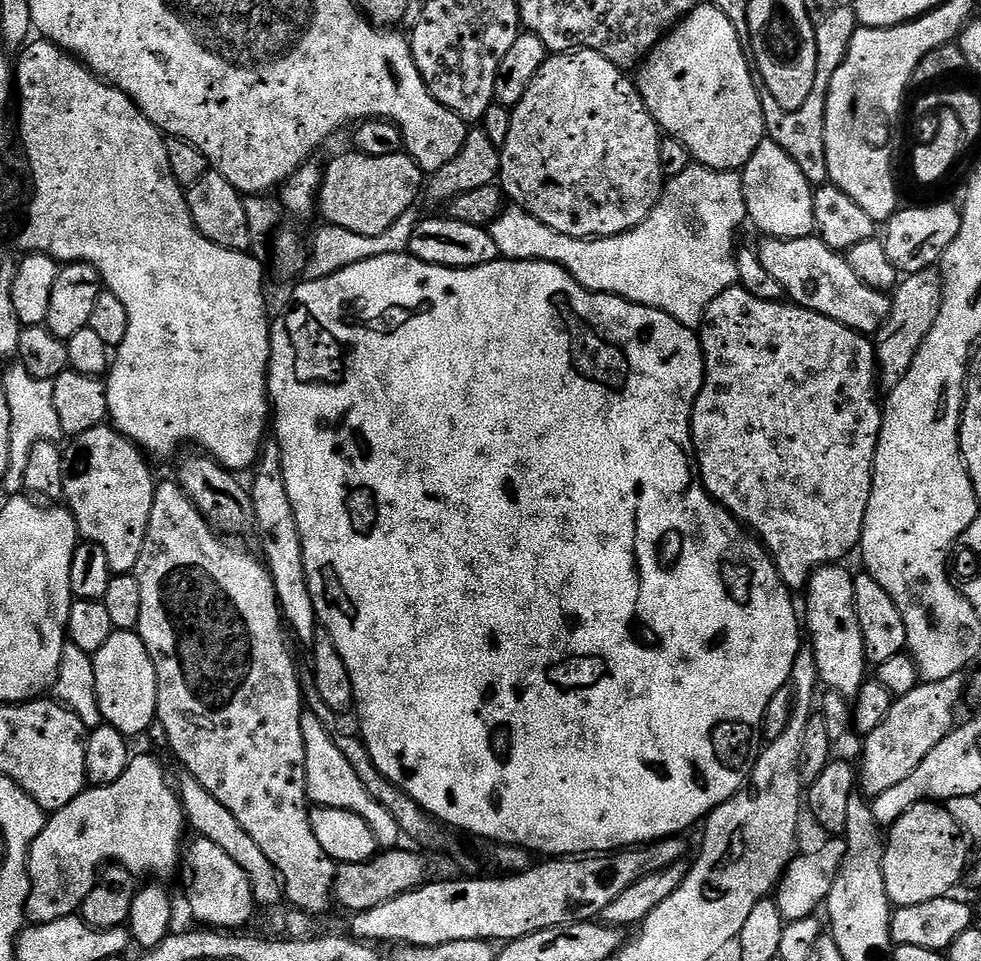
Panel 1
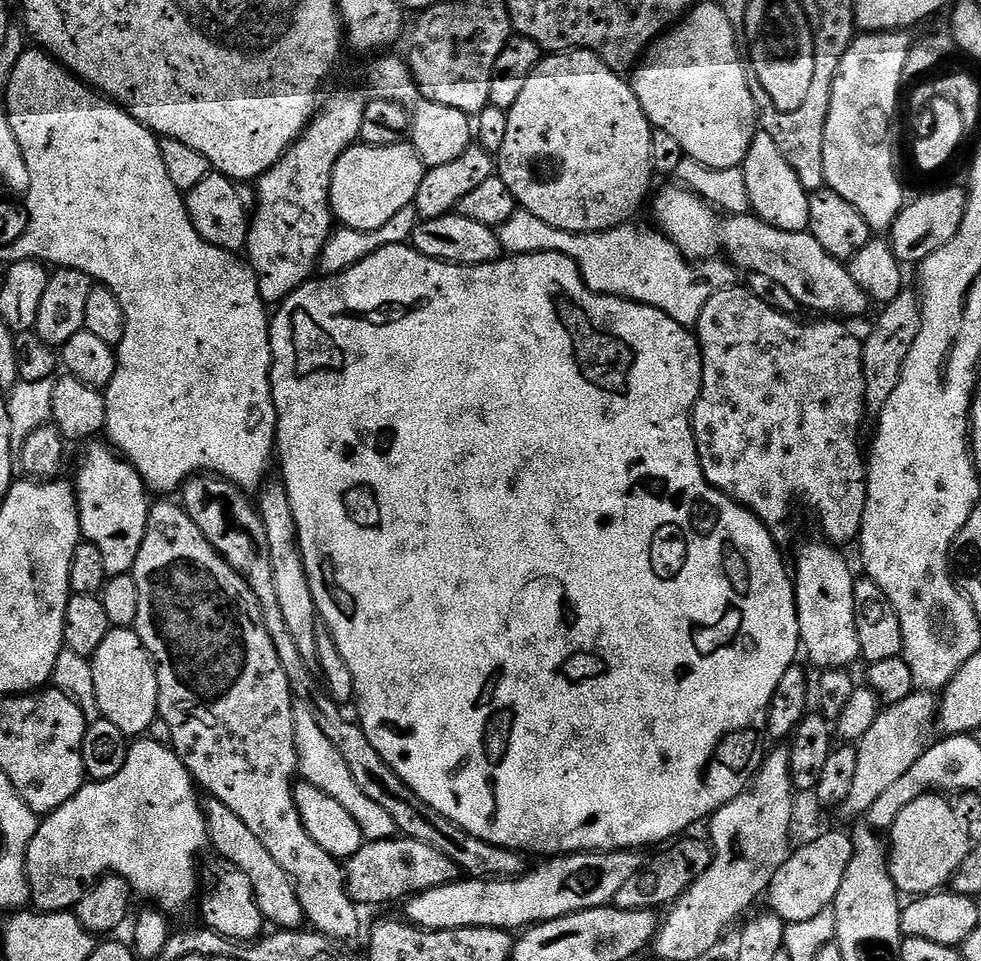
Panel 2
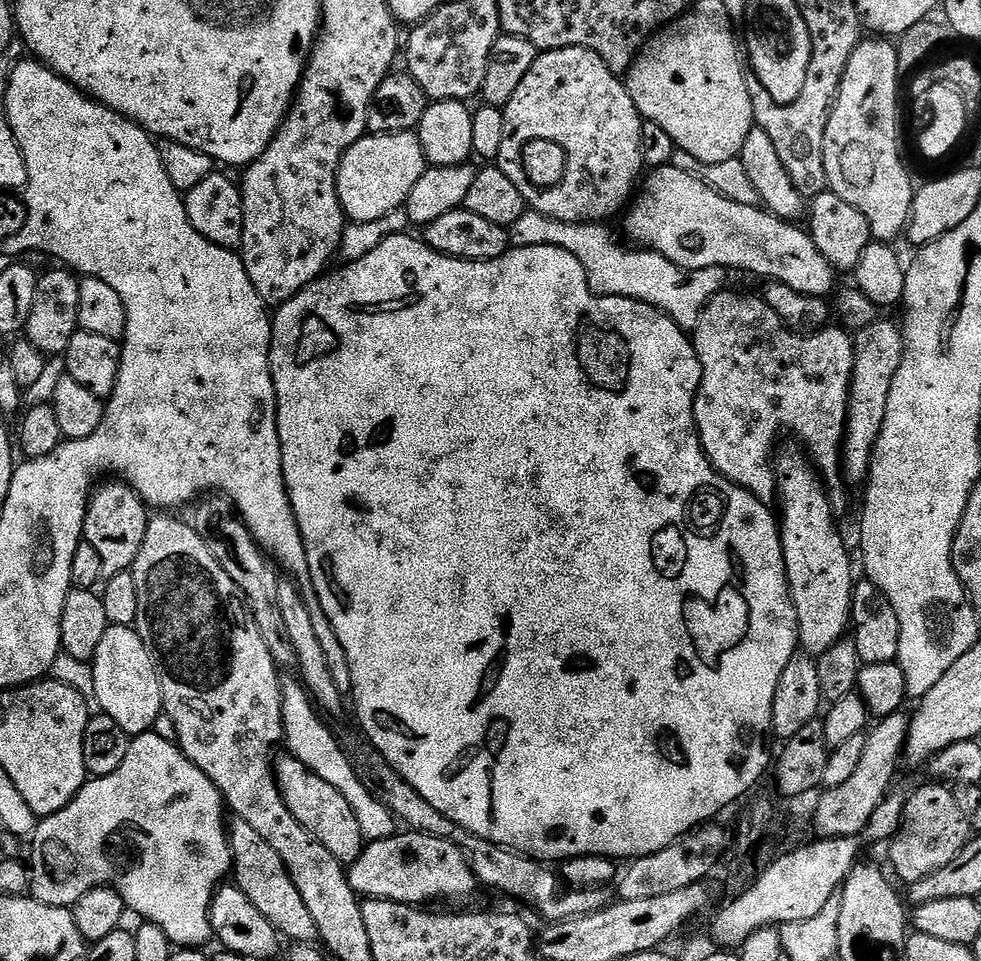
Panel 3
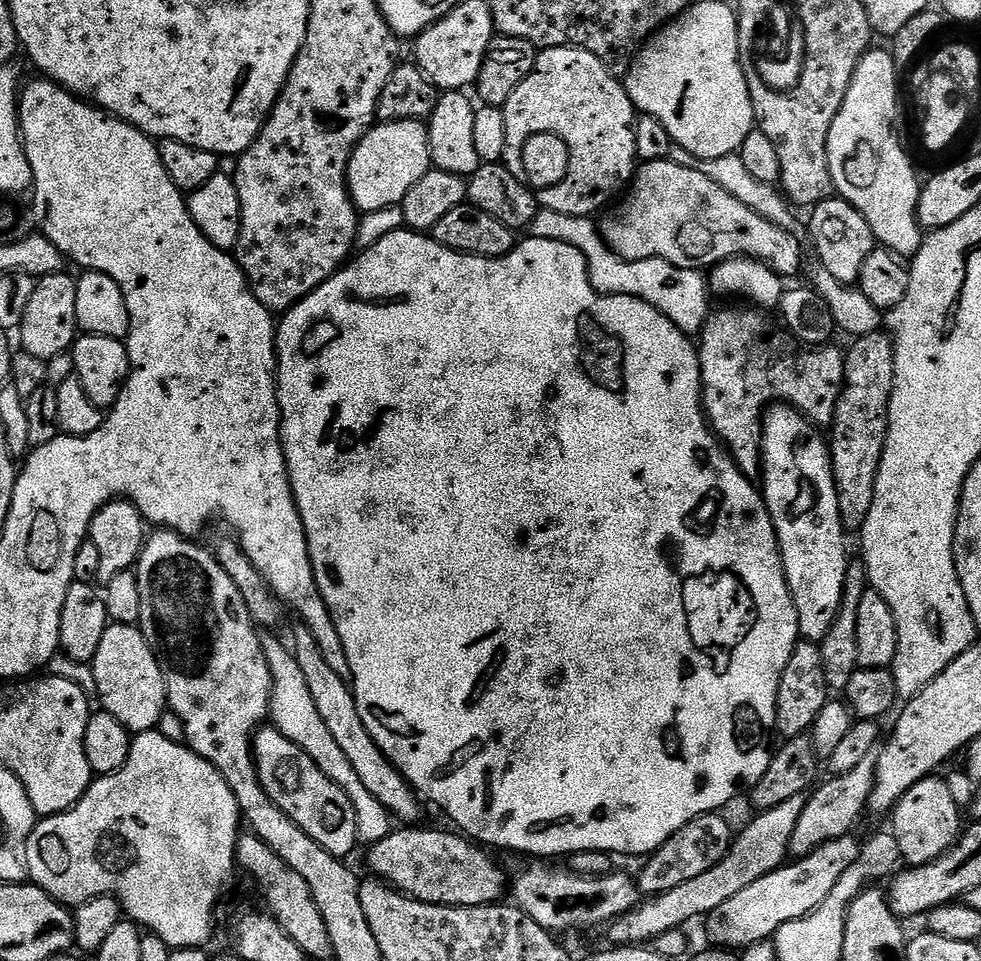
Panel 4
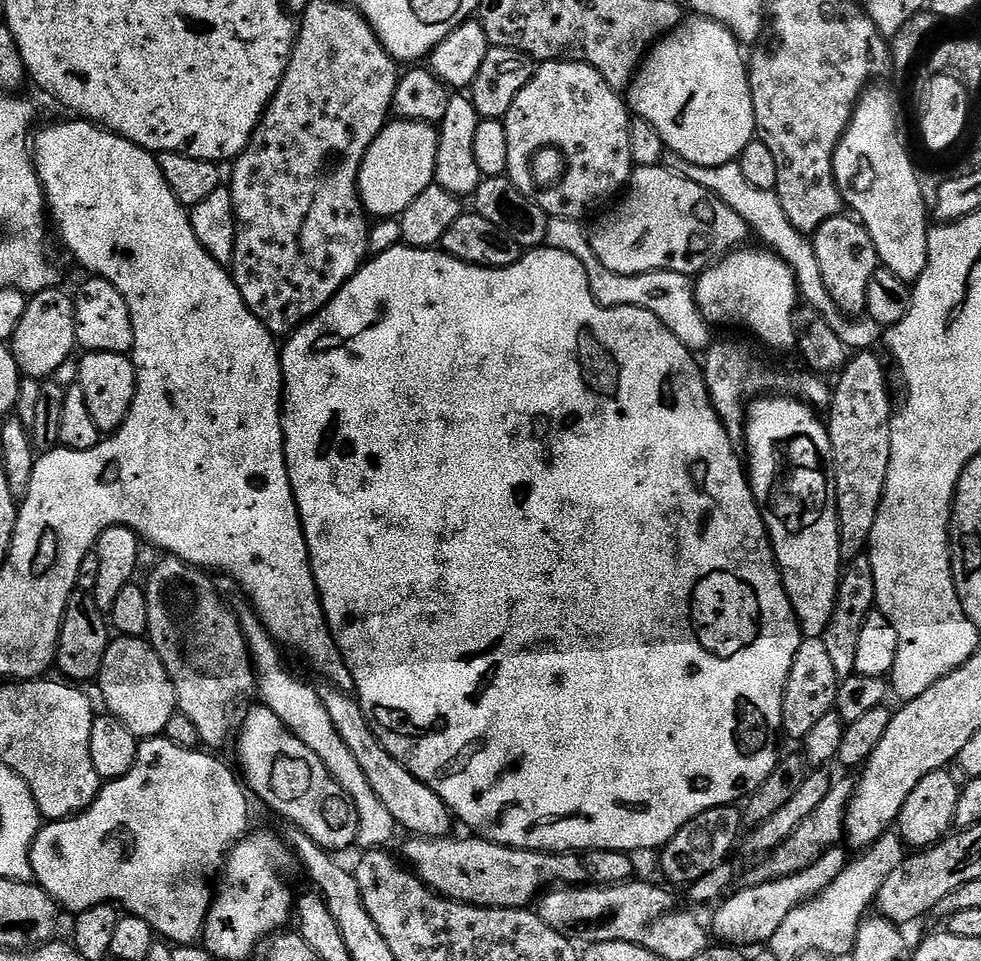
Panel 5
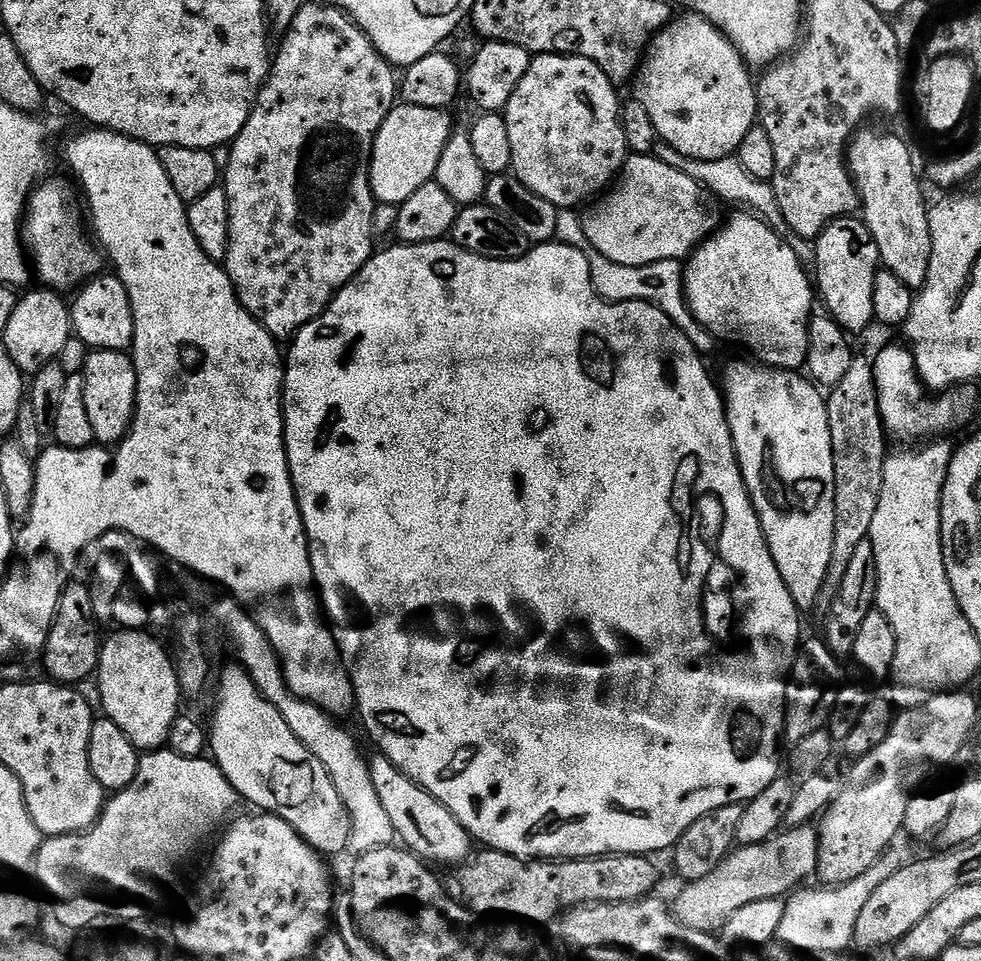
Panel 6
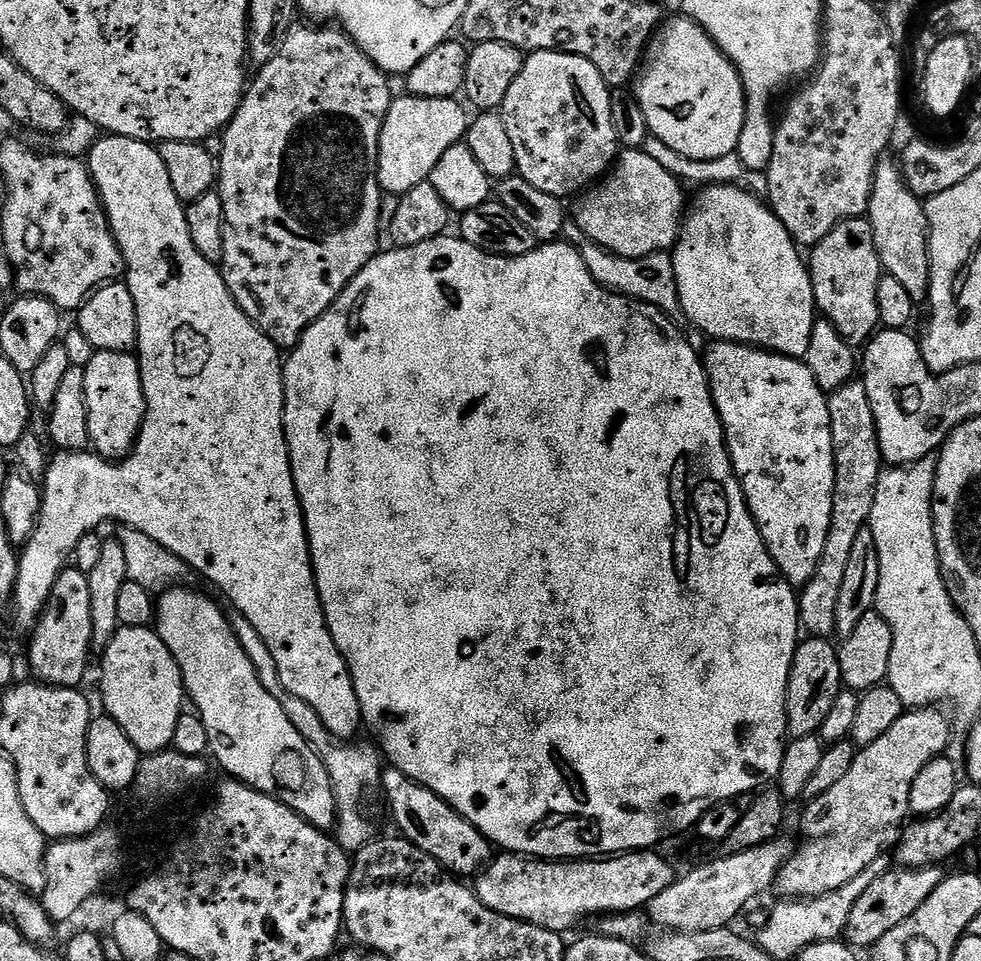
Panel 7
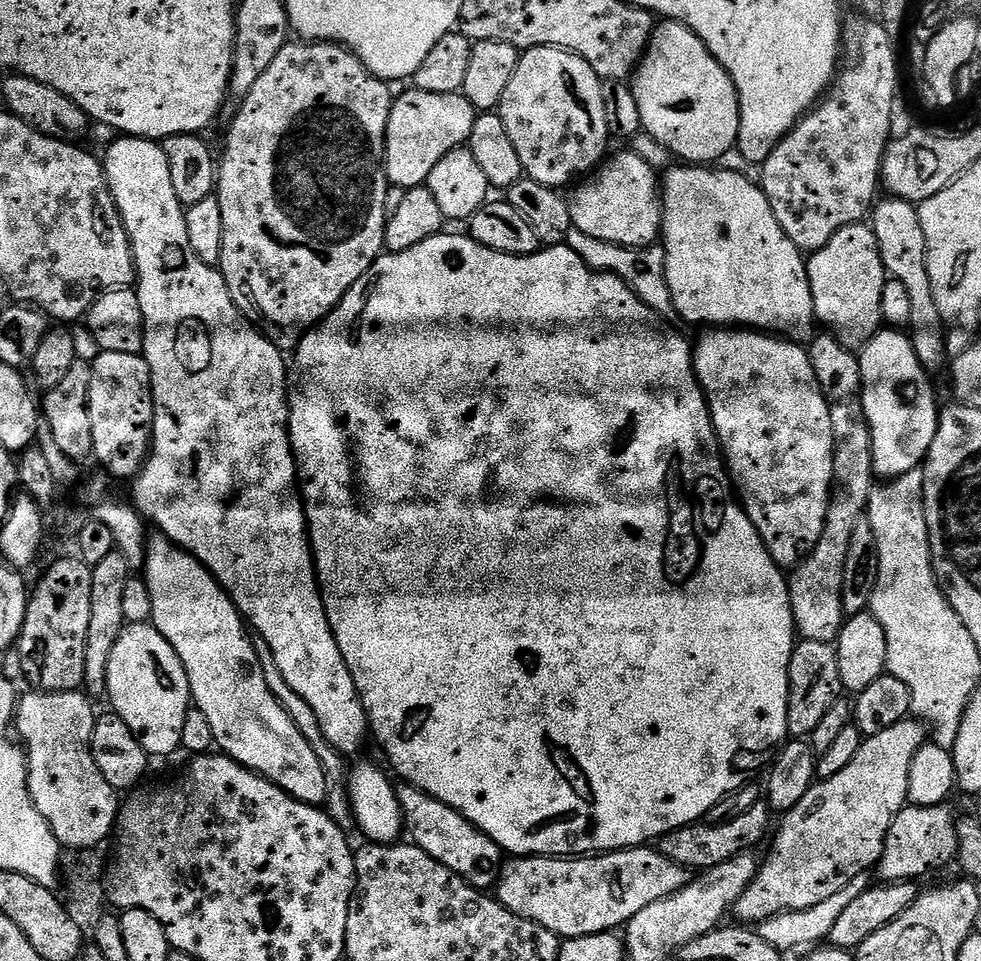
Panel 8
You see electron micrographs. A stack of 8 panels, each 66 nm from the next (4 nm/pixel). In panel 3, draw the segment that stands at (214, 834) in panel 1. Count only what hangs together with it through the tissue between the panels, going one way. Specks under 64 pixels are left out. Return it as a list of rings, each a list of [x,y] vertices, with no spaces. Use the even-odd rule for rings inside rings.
[[[237,816],[229,821],[226,829],[228,844],[232,848],[233,873],[237,887],[258,907],[281,937],[293,943],[313,943],[318,938],[314,918],[310,917],[310,910],[307,909],[302,894],[298,892],[282,858],[275,853],[274,846],[266,842],[254,826]]]

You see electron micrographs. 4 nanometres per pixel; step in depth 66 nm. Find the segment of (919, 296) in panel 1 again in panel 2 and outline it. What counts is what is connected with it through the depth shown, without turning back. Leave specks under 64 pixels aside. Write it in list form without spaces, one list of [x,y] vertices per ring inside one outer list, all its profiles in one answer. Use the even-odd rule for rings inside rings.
[[[905,290],[894,298],[894,302],[883,305],[880,321],[872,328],[872,333],[863,337],[864,381],[866,394],[864,407],[869,413],[879,414],[894,394],[894,386],[898,386],[898,378],[902,374],[902,366],[906,362],[906,354],[910,354],[910,346],[914,346],[914,338],[920,333],[920,297],[915,291]]]

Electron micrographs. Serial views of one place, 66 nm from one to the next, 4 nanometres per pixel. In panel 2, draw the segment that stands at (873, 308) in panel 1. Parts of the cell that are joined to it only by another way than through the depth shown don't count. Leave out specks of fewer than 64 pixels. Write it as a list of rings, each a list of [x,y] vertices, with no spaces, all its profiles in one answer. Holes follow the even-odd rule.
[[[683,186],[675,187],[664,188],[660,193],[659,191],[655,193],[656,201],[654,201],[655,196],[651,201],[652,212],[656,215],[655,227],[667,236],[668,241],[683,254],[686,260],[699,262],[711,260],[717,253],[726,254],[727,259],[737,269],[745,268],[745,273],[748,274],[753,272],[766,274],[766,278],[771,278],[773,282],[786,286],[786,290],[800,303],[801,309],[809,308],[810,311],[816,312],[812,314],[823,314],[828,318],[848,318],[844,316],[860,316],[867,308],[870,308],[868,296],[860,289],[858,282],[854,282],[847,267],[830,254],[826,254],[826,250],[822,250],[822,245],[818,243],[818,238],[814,238],[811,232],[778,230],[765,220],[759,220],[754,214],[721,214],[704,197],[688,191]]]

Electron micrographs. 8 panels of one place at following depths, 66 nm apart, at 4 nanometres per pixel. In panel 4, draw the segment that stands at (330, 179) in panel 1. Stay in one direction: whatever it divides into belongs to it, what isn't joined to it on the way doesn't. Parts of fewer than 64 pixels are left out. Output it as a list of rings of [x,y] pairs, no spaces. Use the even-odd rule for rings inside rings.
[[[419,120],[380,122],[360,140],[348,163],[348,193],[361,213],[382,212],[403,205],[406,194],[433,167],[432,151],[428,145],[429,129]]]

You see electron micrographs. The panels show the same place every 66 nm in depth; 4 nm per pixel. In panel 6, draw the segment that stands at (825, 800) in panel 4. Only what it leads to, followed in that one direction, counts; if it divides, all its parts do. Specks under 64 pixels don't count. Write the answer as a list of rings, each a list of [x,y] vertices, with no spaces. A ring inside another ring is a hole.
[[[811,823],[803,824],[800,828],[781,830],[766,842],[746,844],[737,847],[724,857],[724,861],[710,874],[701,880],[694,880],[683,885],[684,889],[676,896],[674,913],[682,923],[698,929],[720,930],[732,913],[743,904],[754,900],[784,898],[797,891],[805,883],[804,879],[816,868],[816,863],[822,860],[820,851],[820,833]]]

